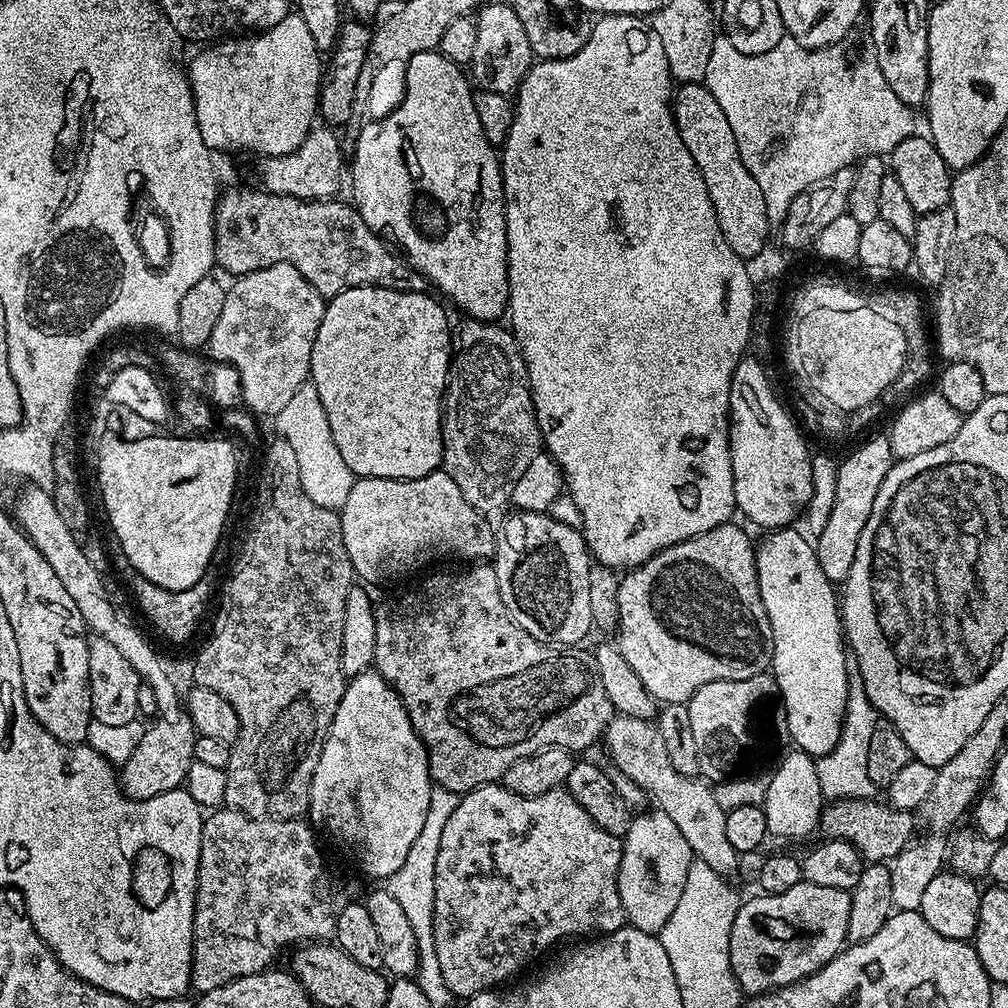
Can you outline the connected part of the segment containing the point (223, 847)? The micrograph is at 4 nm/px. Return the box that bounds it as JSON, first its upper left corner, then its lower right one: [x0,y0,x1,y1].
[192,806,350,994]

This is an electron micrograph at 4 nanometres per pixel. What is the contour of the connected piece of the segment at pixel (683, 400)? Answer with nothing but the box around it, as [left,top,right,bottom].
[502,15,757,570]

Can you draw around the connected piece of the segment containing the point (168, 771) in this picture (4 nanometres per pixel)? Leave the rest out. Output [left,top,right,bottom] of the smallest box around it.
[118,714,197,800]

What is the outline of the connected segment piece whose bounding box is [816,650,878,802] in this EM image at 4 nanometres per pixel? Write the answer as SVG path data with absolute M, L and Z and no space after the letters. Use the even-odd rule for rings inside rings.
M851 650L845 651L846 682L848 697L846 698L846 714L842 734L825 756L816 760L818 770L818 786L822 790L825 801L834 800L871 800L878 789L870 778L870 770L866 770L866 758L870 758L870 734L874 734L874 726L878 719L876 707L866 698L866 682L862 682L862 674L858 670L858 658Z

